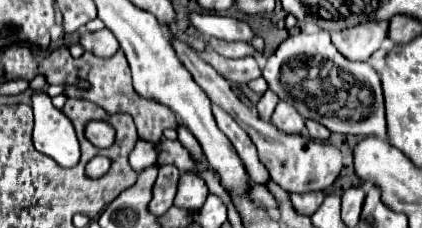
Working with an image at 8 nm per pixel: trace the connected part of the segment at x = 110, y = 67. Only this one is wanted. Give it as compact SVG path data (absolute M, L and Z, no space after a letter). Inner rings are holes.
M59 47L57 57L55 57L55 53L51 53L47 57L47 81L49 83L65 83L67 85L67 91L65 91L67 97L85 97L85 99L101 105L109 115L129 113L137 125L139 137L143 137L147 141L159 141L163 135L163 129L167 129L167 127L175 129L177 127L175 115L169 107L165 107L157 101L147 101L145 97L137 95L137 91L133 89L133 83L131 83L129 63L125 61L125 53L121 53L121 49L113 57L107 57L107 59L97 57L89 51L85 51L79 59L73 59L69 53L69 47ZM79 79L87 79L89 83L93 83L91 89L79 91L75 85Z

